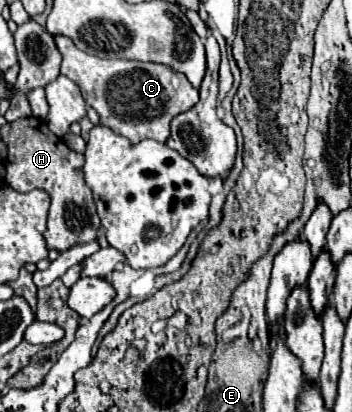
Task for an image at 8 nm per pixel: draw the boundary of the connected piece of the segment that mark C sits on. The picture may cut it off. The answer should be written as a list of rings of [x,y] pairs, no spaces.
[[[54,36],[56,48],[62,54],[60,74],[76,82],[88,106],[100,114],[100,124],[112,132],[138,144],[146,138],[166,142],[170,138],[170,122],[174,116],[188,112],[198,102],[198,92],[168,66],[140,60],[116,60],[84,54],[68,36]]]

